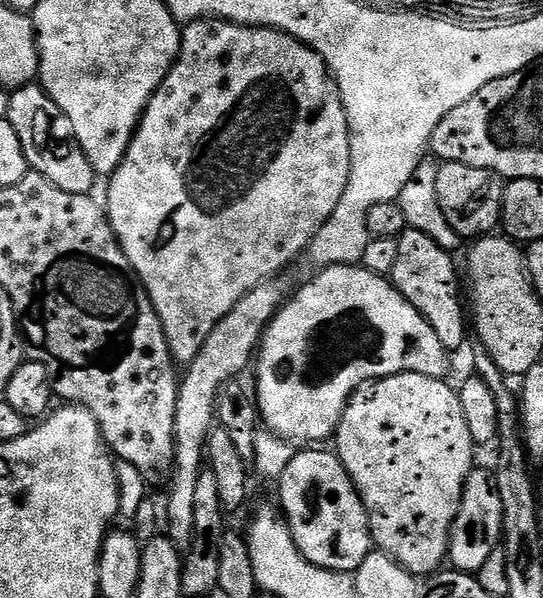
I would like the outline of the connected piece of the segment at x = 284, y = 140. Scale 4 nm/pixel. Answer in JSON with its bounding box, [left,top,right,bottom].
[103,19,351,367]

